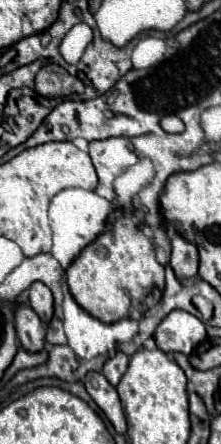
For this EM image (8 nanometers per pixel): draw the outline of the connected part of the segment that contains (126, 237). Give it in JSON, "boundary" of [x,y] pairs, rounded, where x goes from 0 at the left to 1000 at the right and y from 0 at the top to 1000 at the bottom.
{"boundary":[[[529,468],[484,486],[475,518],[367,563],[367,572],[303,604],[303,640],[339,676],[457,725],[529,725],[548,716],[638,716],[674,694],[719,685],[747,649],[747,604],[701,581],[701,550],[647,527],[638,509],[557,473]]]}

